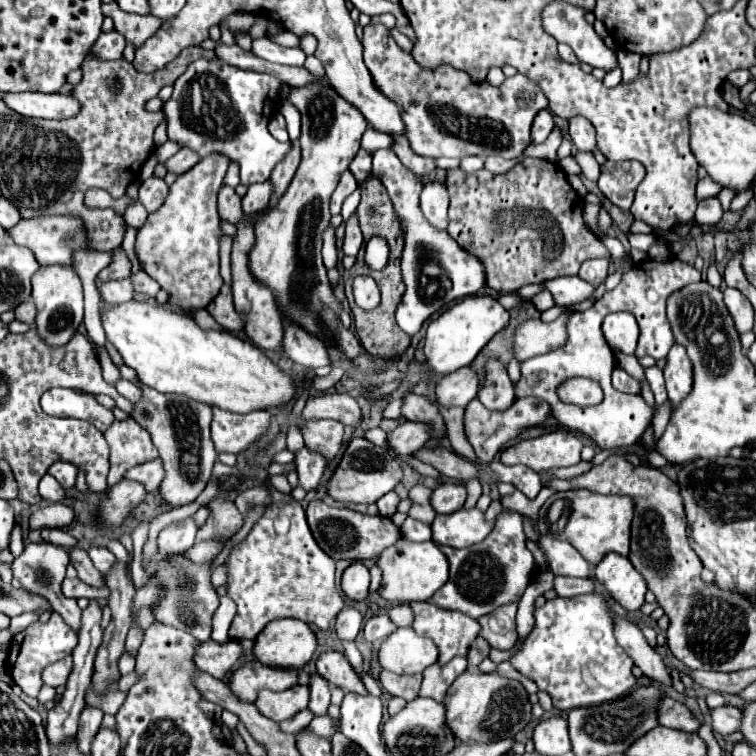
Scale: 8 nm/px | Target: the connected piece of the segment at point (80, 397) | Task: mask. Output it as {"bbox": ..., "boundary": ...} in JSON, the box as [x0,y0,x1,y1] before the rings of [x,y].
{"bbox":[42,388,114,432],"boundary":[[[50,388],[44,392],[42,410],[53,417],[88,420],[102,432],[114,422],[114,414],[100,406],[90,394],[76,394],[68,388]]]}

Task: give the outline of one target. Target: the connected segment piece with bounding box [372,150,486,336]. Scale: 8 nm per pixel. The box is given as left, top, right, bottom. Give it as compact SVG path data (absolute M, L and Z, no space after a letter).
M378 150L372 154L372 174L382 180L386 186L390 200L394 202L396 214L402 218L404 226L404 252L402 252L402 276L406 284L406 292L396 308L396 324L408 334L414 336L426 318L444 308L448 302L464 298L468 294L478 292L486 284L486 270L482 262L470 252L462 250L454 238L444 232L432 228L418 206L418 196L422 190L422 180L414 176L392 150Z

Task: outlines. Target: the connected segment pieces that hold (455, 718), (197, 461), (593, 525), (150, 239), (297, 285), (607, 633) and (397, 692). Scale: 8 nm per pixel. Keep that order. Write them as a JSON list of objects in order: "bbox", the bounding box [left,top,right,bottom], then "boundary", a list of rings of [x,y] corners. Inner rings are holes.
[{"bbox":[444,668,532,742],"boundary":[[[470,668],[464,670],[450,686],[444,702],[446,702],[448,726],[452,728],[456,738],[462,742],[492,742],[492,740],[500,740],[500,738],[512,738],[532,720],[532,704],[528,700],[528,692],[524,690],[524,686],[518,680],[500,676],[498,672],[486,674],[486,672],[470,670]]]},{"bbox":[132,386,216,508],"boundary":[[[144,386],[142,392],[144,398],[138,404],[134,404],[136,410],[132,418],[150,432],[152,442],[160,452],[166,472],[164,480],[160,482],[160,494],[172,508],[186,506],[202,494],[210,480],[212,466],[216,462],[216,450],[210,438],[212,410],[208,404],[178,394],[162,394],[148,386]]]},{"bbox":[538,490,634,566],"boundary":[[[568,490],[552,494],[540,508],[538,532],[550,538],[570,542],[592,566],[596,566],[606,552],[628,554],[630,524],[634,516],[634,500],[630,496],[606,496],[590,490]]]},{"bbox":[136,154,228,310],"boundary":[[[212,154],[204,160],[200,160],[194,168],[188,170],[188,174],[182,174],[176,178],[176,182],[170,186],[170,194],[162,208],[148,216],[146,224],[138,228],[136,236],[136,254],[142,264],[142,268],[170,294],[170,304],[180,306],[182,310],[188,308],[206,308],[222,288],[222,276],[220,276],[220,240],[224,236],[220,228],[220,216],[216,208],[218,190],[224,184],[224,174],[228,170],[226,156]]]},{"bbox":[248,76,368,358],"boundary":[[[326,76],[312,80],[306,86],[290,88],[286,100],[292,102],[302,114],[302,160],[278,206],[266,210],[254,226],[256,242],[248,254],[250,274],[254,274],[256,282],[268,286],[268,290],[274,294],[274,304],[284,320],[302,326],[314,336],[320,334],[322,322],[318,320],[322,320],[322,310],[334,310],[334,344],[350,358],[356,358],[360,354],[360,342],[340,322],[342,302],[334,296],[334,290],[326,278],[320,248],[322,234],[330,224],[330,196],[336,188],[338,176],[348,170],[348,164],[356,156],[360,138],[368,124],[366,118],[362,118],[362,112],[356,106],[350,106],[350,102],[342,100],[330,82],[326,82]]]},{"bbox":[512,592,636,710],"boundary":[[[598,592],[582,594],[574,598],[554,598],[548,600],[542,608],[534,610],[536,626],[530,632],[530,636],[522,640],[520,650],[512,656],[512,664],[522,674],[532,678],[540,690],[552,696],[554,708],[572,710],[582,706],[596,706],[596,704],[624,698],[626,694],[630,694],[630,690],[636,688],[636,678],[632,676],[634,662],[622,650],[622,646],[618,646],[614,638],[614,616],[610,614],[610,610],[612,606]]]},{"bbox":[380,670,422,700],"boundary":[[[384,670],[384,672],[380,672],[380,684],[392,696],[402,696],[404,700],[412,700],[418,696],[418,690],[422,684],[422,674],[400,676],[400,674]]]}]

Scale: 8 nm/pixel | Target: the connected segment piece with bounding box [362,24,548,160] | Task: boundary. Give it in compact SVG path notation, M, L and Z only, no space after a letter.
M384 24L364 26L364 62L372 74L374 84L390 100L396 102L400 116L406 124L406 138L410 148L428 158L466 158L466 156L502 156L506 160L518 158L530 144L530 126L534 116L548 106L542 90L522 74L506 78L500 86L492 86L488 80L474 82L464 70L456 70L450 64L440 64L434 70L418 66L412 54L402 50Z

